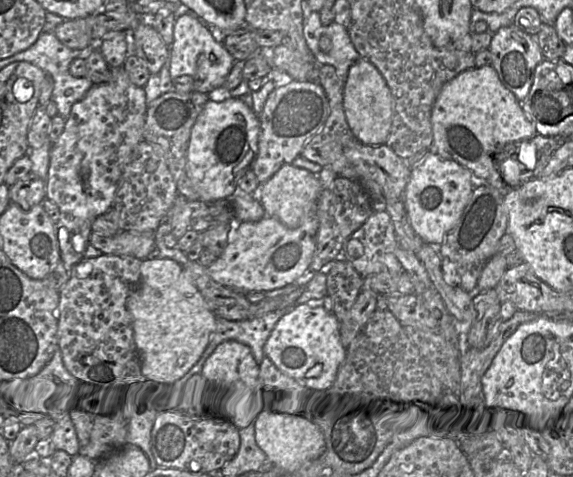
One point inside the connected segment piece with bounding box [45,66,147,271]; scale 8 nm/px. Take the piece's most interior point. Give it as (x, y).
(86, 163)

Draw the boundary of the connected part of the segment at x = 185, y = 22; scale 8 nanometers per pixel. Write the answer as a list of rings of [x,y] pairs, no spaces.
[[[184,10],[174,22],[173,40],[169,46],[169,74],[173,91],[180,93],[201,92],[209,94],[221,87],[236,61],[226,50],[217,35],[200,18]]]

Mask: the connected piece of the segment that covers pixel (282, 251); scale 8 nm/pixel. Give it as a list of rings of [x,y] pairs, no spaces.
[[[316,206],[304,215],[301,225],[294,229],[267,215],[258,222],[236,221],[229,224],[228,244],[221,256],[207,267],[209,276],[218,284],[241,293],[266,292],[292,284],[307,271],[316,247]]]

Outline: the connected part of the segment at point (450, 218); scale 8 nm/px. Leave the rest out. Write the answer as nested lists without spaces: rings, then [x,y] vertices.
[[[428,152],[421,161],[409,166],[411,174],[405,190],[404,205],[410,224],[425,243],[442,244],[470,200],[474,189],[472,172],[457,161],[445,159],[433,152]]]

